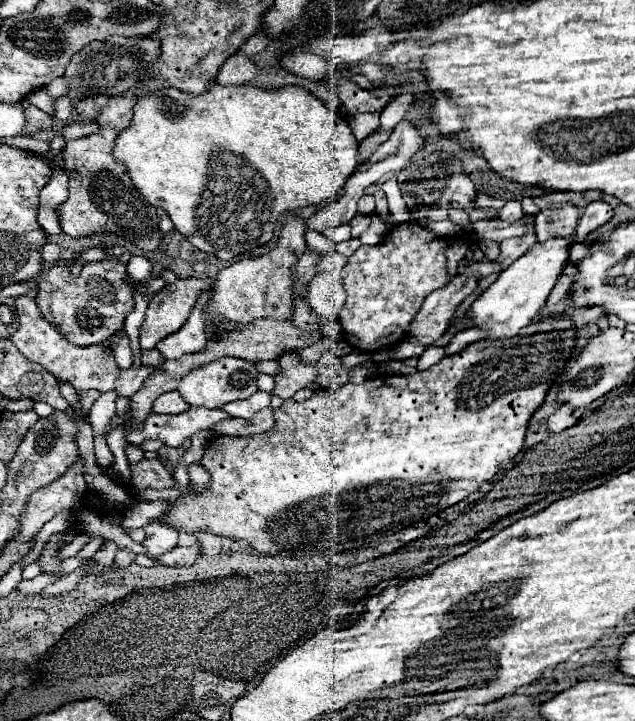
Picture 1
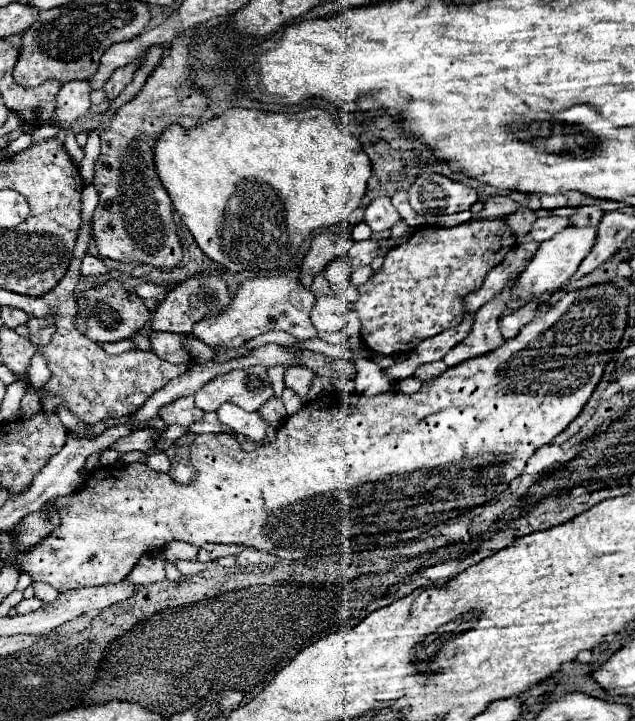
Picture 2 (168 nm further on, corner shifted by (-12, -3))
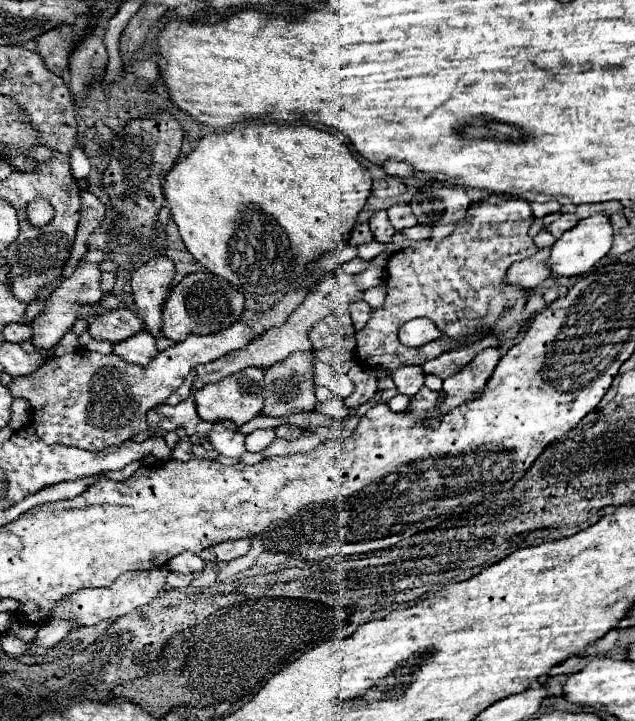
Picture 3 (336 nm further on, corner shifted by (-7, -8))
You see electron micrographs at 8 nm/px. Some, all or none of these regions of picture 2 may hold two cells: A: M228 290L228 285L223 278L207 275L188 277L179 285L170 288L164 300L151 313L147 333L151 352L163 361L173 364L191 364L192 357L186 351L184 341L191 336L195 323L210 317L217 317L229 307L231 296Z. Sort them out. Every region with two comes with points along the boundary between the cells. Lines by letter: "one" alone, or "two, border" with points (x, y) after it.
A: two, border (149, 331), (175, 332), (187, 336)

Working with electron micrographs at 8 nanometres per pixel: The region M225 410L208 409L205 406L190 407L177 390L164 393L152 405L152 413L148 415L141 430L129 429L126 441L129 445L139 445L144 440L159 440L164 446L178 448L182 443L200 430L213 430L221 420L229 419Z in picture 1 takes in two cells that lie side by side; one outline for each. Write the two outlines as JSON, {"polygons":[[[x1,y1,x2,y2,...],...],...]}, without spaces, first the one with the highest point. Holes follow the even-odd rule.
{"polygons":[[[177,390,160,395,152,405,152,413,165,415,180,414,189,409,190,405,182,399]],[[205,406,190,407,180,414,151,413,141,430,129,429,126,441,129,445,139,445,144,440,159,440,164,446,178,448,200,430,213,430,218,422,230,417,225,410]]]}

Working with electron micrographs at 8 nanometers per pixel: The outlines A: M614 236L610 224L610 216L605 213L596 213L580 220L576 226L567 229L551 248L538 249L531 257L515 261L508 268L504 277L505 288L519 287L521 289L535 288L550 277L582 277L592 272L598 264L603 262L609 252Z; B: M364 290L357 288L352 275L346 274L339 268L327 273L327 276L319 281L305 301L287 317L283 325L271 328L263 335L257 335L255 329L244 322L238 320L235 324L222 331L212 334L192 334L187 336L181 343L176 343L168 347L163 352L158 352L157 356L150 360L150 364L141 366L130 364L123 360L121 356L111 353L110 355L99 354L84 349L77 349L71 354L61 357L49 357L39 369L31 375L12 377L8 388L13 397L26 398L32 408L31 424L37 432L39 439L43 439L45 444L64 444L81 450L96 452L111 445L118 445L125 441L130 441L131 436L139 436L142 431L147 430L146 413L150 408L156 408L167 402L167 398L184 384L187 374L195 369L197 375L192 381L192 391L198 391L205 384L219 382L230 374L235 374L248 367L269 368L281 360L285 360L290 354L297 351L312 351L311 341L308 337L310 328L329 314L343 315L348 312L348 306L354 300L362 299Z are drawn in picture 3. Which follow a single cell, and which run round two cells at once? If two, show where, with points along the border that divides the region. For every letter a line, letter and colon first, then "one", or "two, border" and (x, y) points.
A: two, border (550, 248), (547, 253), (546, 266), (552, 276)
B: two, border (260, 337), (253, 339), (239, 349), (234, 349), (213, 361), (196, 365), (193, 368)

